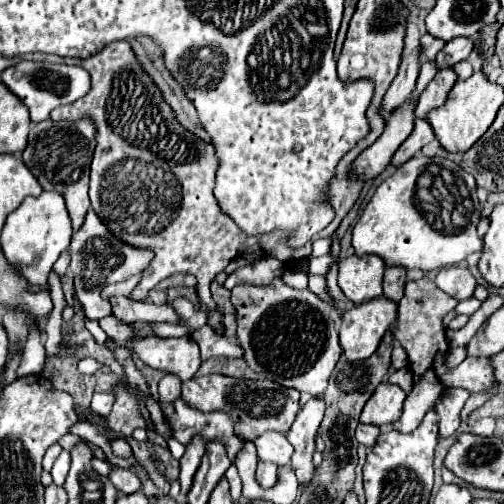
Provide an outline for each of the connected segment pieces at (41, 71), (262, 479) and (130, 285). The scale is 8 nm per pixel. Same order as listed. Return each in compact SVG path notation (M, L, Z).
M19 63L15 67L9 67L7 71L1 73L3 83L27 105L31 113L31 121L43 121L49 117L49 113L59 107L73 103L75 99L83 97L89 91L89 75L83 67L75 65L59 65L59 63Z
M259 463L257 465L257 481L261 487L271 487L277 481L277 465L275 463Z
M142 274L133 275L132 278L126 281L107 285L103 288L101 296L104 299L109 299L112 296L128 296L131 291L138 285L141 280Z

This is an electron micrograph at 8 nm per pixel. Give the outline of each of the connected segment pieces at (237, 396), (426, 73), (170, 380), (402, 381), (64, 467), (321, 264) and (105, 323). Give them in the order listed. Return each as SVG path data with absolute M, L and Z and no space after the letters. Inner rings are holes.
M227 379L227 385L229 385L231 395L223 393L223 401L219 401L219 405L223 405L223 409L219 409L219 411L227 413L233 419L235 435L245 441L255 441L265 431L287 433L301 409L299 407L299 391L283 387L269 379L257 379L257 381Z
M434 61L421 64L419 77L417 80L415 91L413 91L412 93L411 101L415 101L415 103L417 103L420 94L423 92L431 79L433 79L433 77L436 75L437 71L438 69Z
M167 373L161 381L159 381L159 403L173 403L175 399L179 399L181 395L181 379L177 375Z
M403 367L403 369L397 369L395 373L391 373L389 375L389 381L391 383L395 383L395 385L399 385L405 393L409 393L411 391L411 369L409 367Z
M61 451L61 455L57 457L53 469L51 469L51 475L53 475L53 483L55 485L63 485L67 473L69 473L69 463L71 463L71 455L69 451Z
M329 254L312 258L309 264L309 272L315 275L325 276L333 262L334 259Z
M113 315L103 317L103 319L99 321L99 325L101 325L101 329L103 329L107 335L111 335L113 339L127 339L127 337L131 337L131 335L133 335L133 333L131 333L131 329L129 329L129 325L121 323L121 321L119 321L119 319L115 319Z

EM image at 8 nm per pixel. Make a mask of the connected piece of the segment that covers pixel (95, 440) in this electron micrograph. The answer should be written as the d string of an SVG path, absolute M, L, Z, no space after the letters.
M78 421L71 427L69 432L78 435L85 440L93 443L94 445L100 447L108 461L113 465L121 465L121 467L129 467L133 461L135 461L135 457L133 459L119 459L113 455L109 440L105 439L102 435L99 434L97 429L93 427L88 422Z

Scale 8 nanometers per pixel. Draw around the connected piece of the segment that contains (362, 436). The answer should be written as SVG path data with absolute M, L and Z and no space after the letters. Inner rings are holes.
M363 423L357 425L355 437L357 437L357 441L359 441L361 445L365 445L365 447L373 447L377 435L379 435L379 427L377 427L377 425L363 425Z

